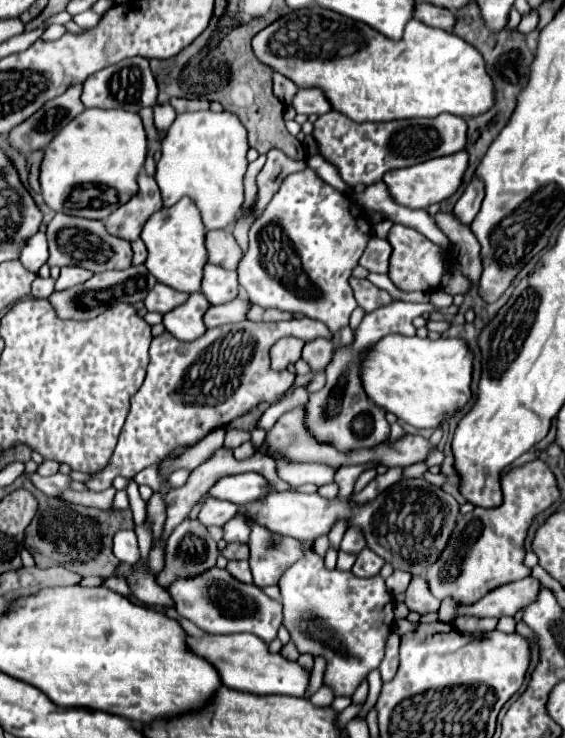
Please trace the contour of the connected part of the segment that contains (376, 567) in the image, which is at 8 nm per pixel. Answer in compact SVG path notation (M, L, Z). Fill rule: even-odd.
M363 549L359 555L357 555L357 561L355 561L355 565L353 565L353 573L357 575L357 577L373 577L373 575L379 575L379 571L381 571L381 567L385 565L385 561L379 557L379 555L375 555L373 551L369 551L369 549Z

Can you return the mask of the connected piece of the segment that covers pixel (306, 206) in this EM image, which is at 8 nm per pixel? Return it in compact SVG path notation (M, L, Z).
M305 167L303 171L291 173L291 175L287 175L287 177L283 179L279 191L273 195L273 199L269 201L269 205L265 207L265 211L263 211L263 213L255 219L255 223L251 225L251 229L249 229L249 249L247 249L243 261L239 263L239 269L237 269L237 271L239 271L239 285L247 291L247 297L249 297L251 303L255 303L255 305L259 305L259 307L265 307L265 309L273 307L273 309L281 309L281 311L289 311L289 313L303 313L303 315L307 315L307 317L311 317L311 319L323 321L323 323L333 331L333 335L337 335L339 327L349 323L349 315L351 315L353 309L357 307L355 297L353 297L353 289L351 289L351 285L349 285L349 277L351 277L353 269L357 267L359 257L363 255L363 251L365 251L367 241L371 239L371 235L373 235L373 223L371 223L369 215L367 215L367 213L361 213L361 209L359 209L349 197L345 197L345 195L339 193L335 187L331 187L329 183L325 183L311 167Z

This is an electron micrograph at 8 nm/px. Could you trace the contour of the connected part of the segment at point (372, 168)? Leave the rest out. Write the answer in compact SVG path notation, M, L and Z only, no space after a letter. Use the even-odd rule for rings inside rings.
M329 111L315 121L313 137L319 143L321 155L339 167L341 177L345 179L347 185L355 187L357 183L373 185L381 181L387 171L411 167L411 165L417 165L417 163L423 163L435 157L453 155L461 151L467 143L467 123L465 119L457 115L439 115L437 119L403 119L397 123L353 123L349 117L341 115L341 111Z

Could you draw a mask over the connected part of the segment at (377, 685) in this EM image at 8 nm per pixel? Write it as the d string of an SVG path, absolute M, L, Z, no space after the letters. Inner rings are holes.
M379 669L371 671L371 673L367 675L367 681L369 681L369 697L367 697L367 703L365 703L363 711L359 713L361 717L365 717L365 715L367 715L367 711L375 705L375 701L377 701L377 697L379 697L379 691L381 691L381 685L383 685L381 675L379 675Z

